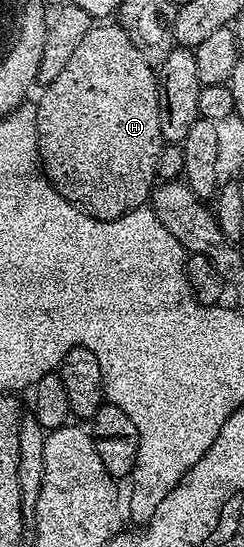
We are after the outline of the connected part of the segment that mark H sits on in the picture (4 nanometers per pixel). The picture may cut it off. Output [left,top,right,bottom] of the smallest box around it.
[36,21,163,219]

